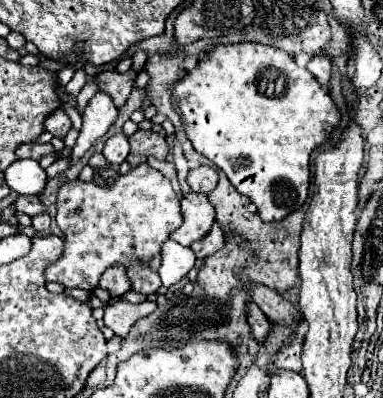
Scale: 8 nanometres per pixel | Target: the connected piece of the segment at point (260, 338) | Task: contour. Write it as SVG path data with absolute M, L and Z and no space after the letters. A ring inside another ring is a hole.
M256 303L250 305L250 325L252 325L252 337L258 341L258 343L264 343L272 331L270 327L270 321L266 319L266 315L260 311L260 307Z

